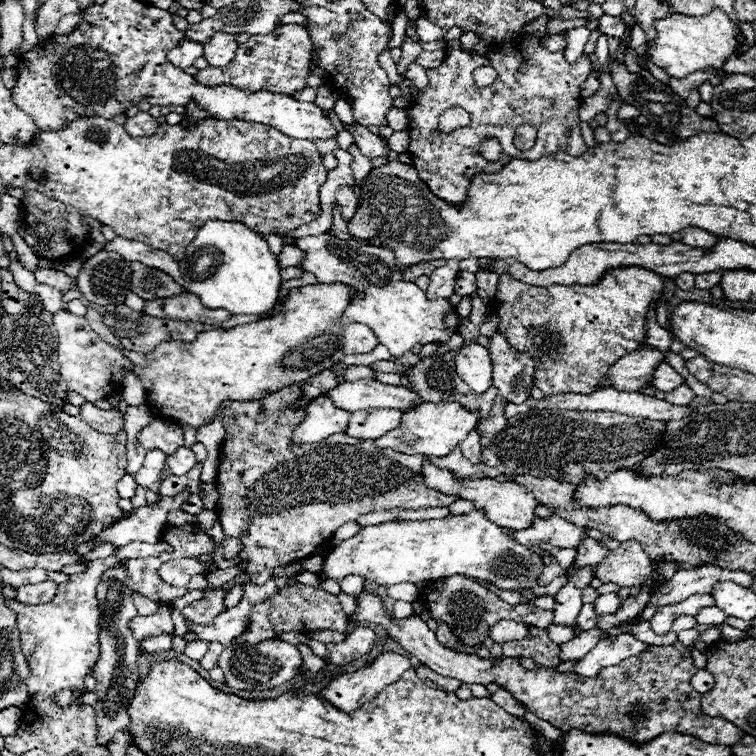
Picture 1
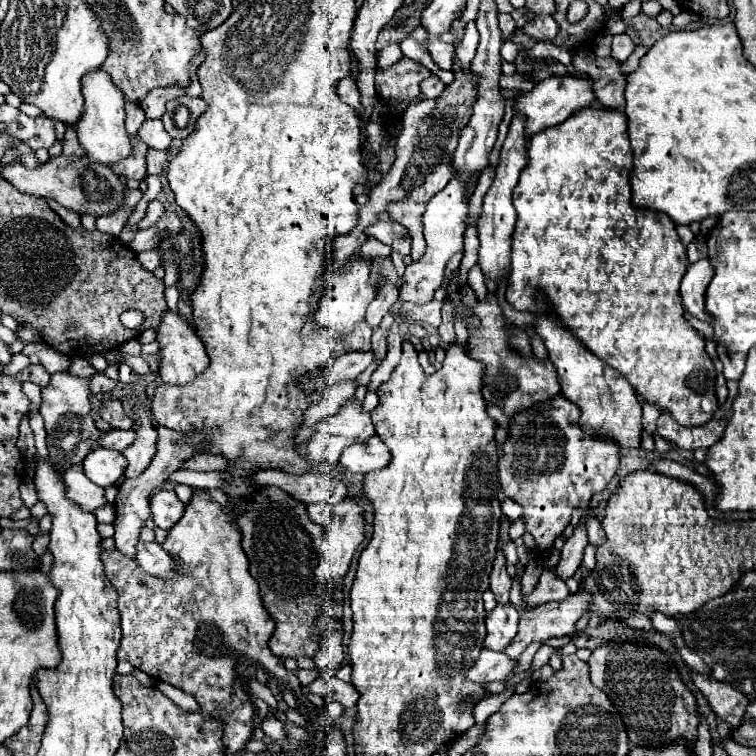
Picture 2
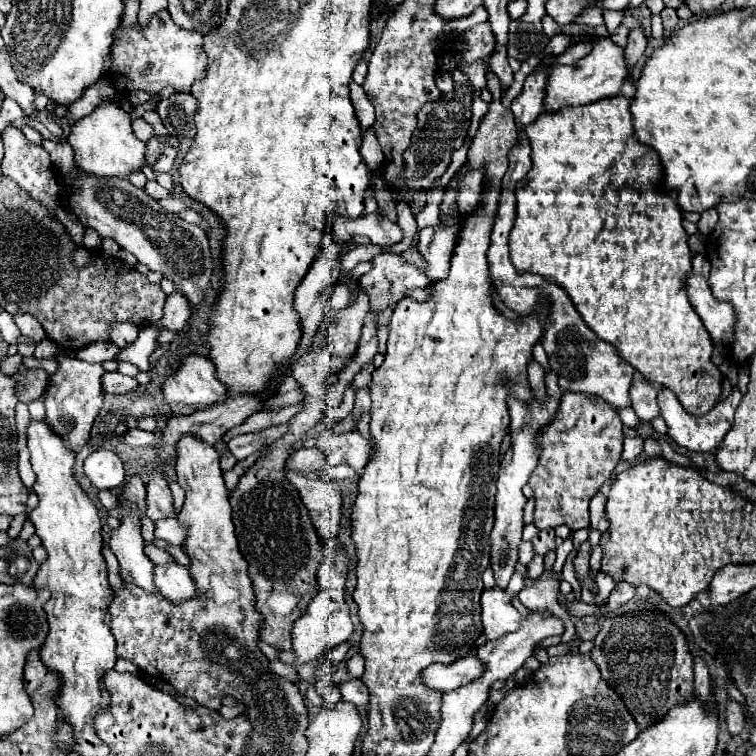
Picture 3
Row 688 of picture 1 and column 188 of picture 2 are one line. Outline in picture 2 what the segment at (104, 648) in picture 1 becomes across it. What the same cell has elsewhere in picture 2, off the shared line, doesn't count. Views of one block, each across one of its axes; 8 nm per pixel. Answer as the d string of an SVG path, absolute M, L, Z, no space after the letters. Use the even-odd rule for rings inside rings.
M182 96L176 100L170 100L166 104L166 112L162 116L164 128L172 138L188 138L188 134L194 130L198 116L206 110L206 102L202 98Z

